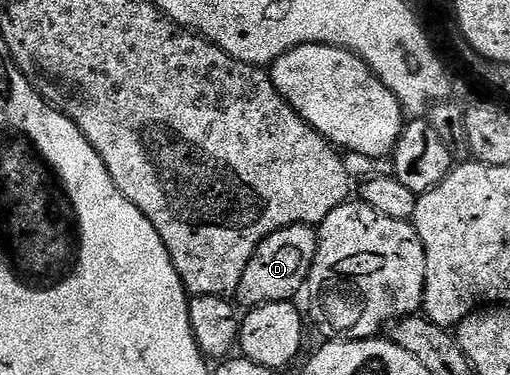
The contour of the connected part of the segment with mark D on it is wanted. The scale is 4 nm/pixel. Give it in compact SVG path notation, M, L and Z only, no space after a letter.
M293 224L291 228L279 228L263 240L260 247L246 266L240 287L234 296L245 304L245 309L258 308L270 304L273 300L291 301L309 283L312 274L312 263L320 250L320 241L315 227L307 224Z

